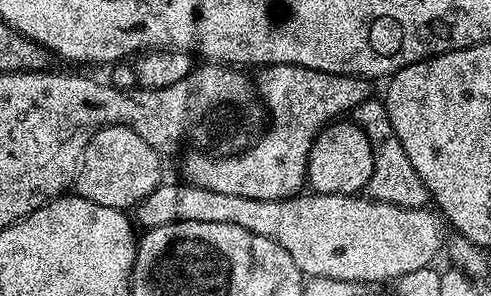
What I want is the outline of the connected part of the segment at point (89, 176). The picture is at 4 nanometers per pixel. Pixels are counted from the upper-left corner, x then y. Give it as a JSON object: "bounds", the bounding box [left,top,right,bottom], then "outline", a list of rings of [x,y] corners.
{"bounds":[75,125,162,208],"outline":[[[109,125],[98,129],[86,145],[80,158],[80,168],[76,170],[75,194],[86,197],[98,205],[135,208],[162,182],[160,175],[161,152],[154,150],[134,129]]]}

